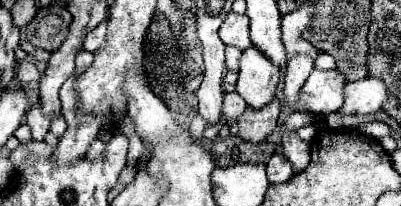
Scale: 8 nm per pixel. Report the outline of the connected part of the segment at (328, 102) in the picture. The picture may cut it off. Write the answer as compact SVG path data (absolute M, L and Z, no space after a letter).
M314 68L300 94L304 110L324 116L340 110L344 104L344 86L346 78L342 72Z

